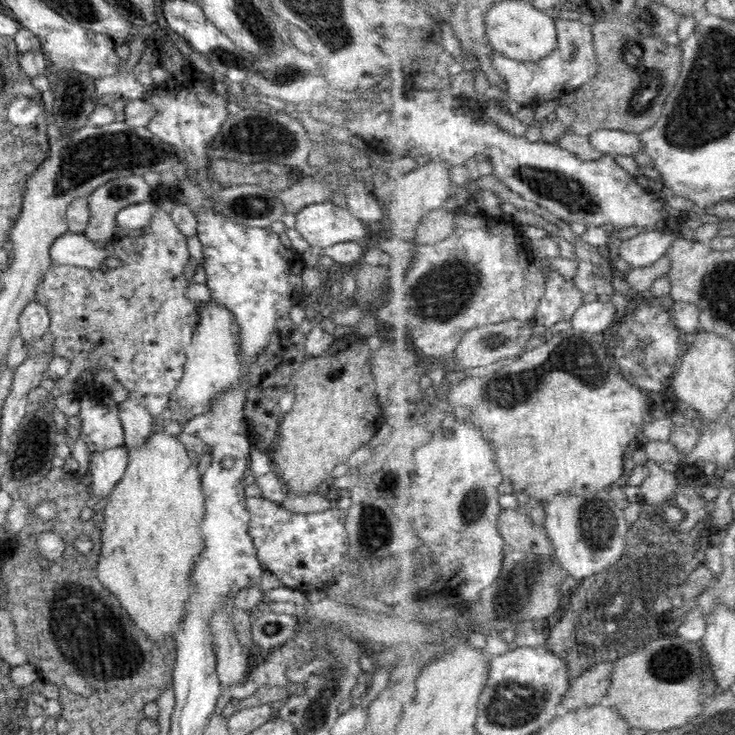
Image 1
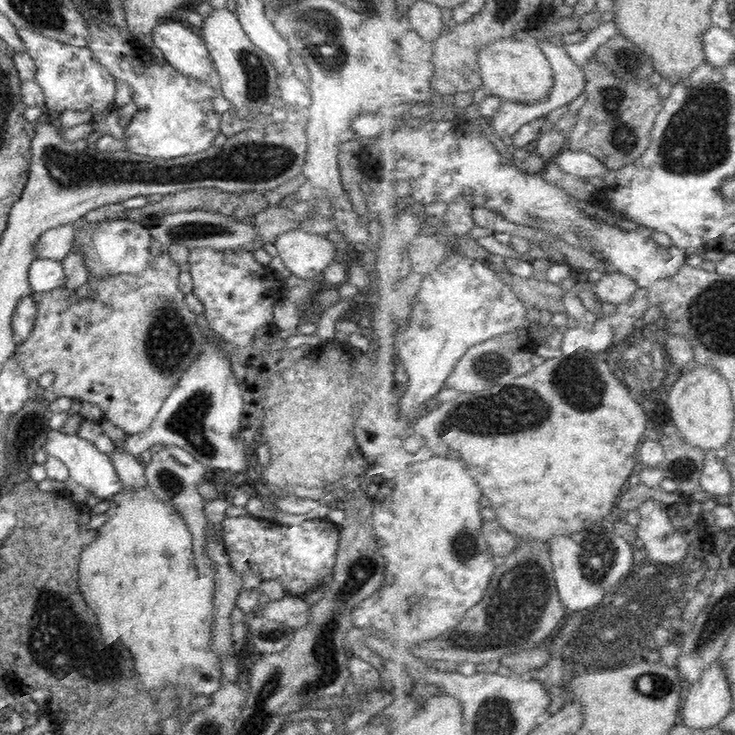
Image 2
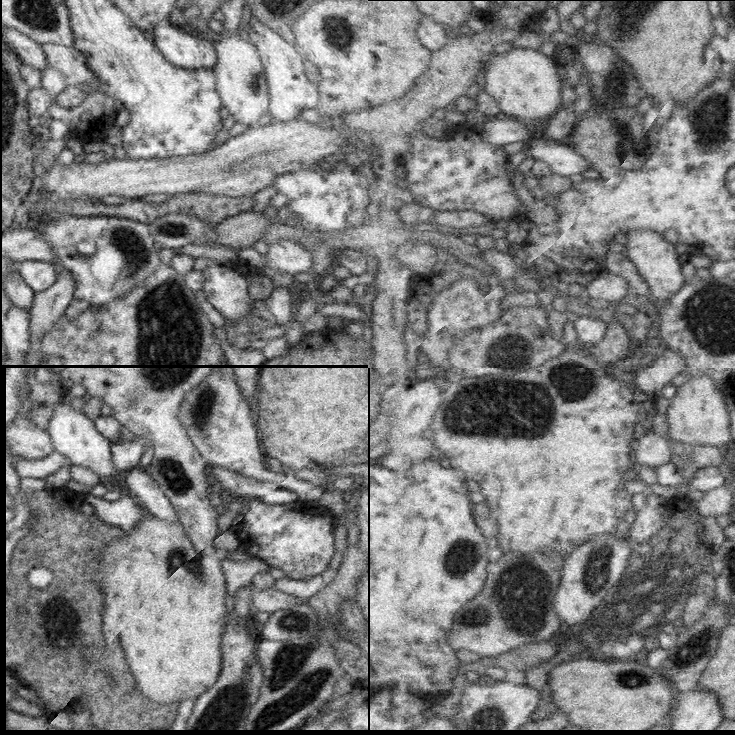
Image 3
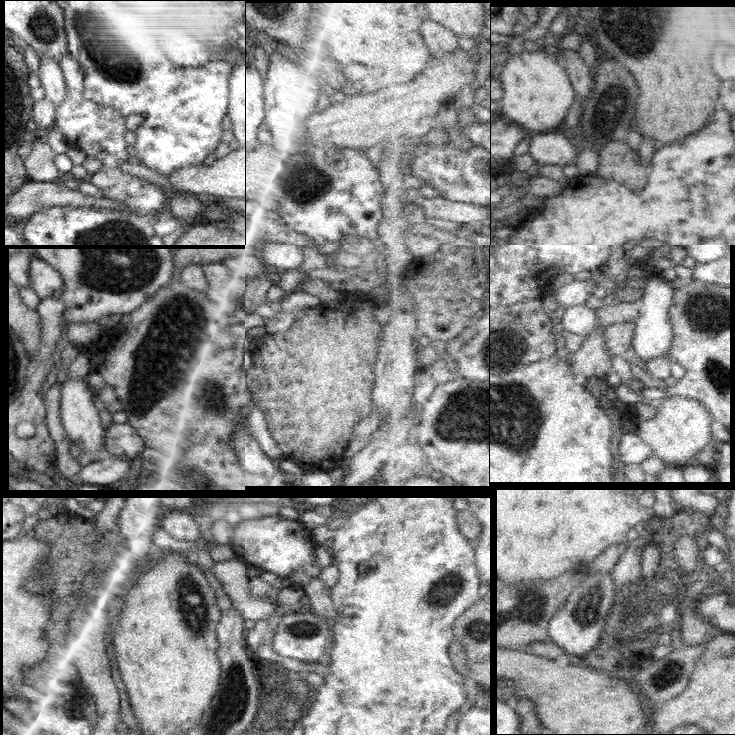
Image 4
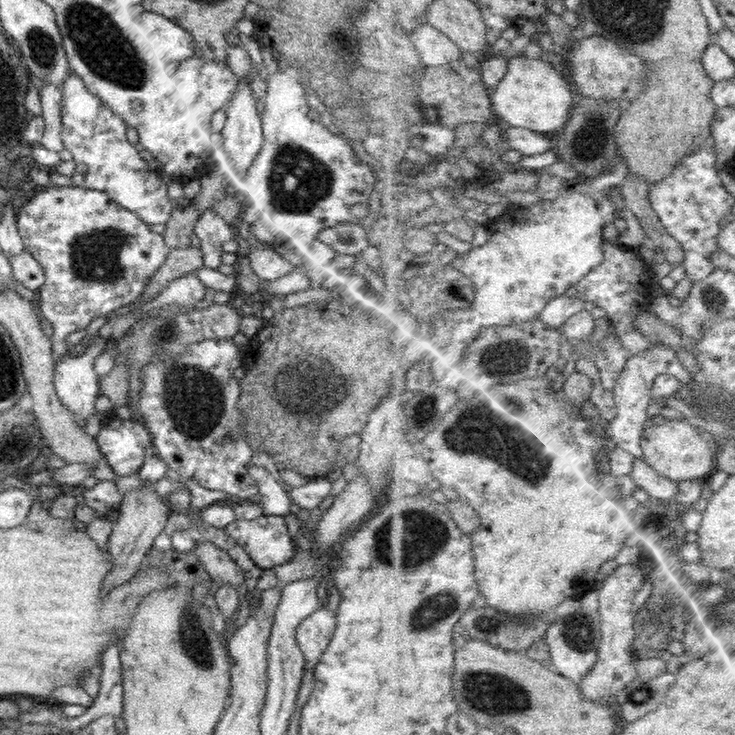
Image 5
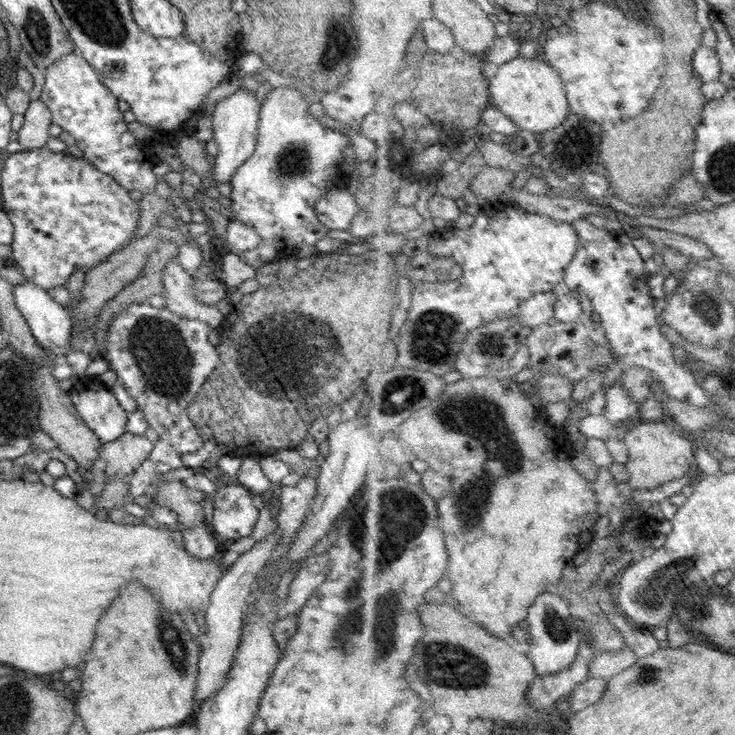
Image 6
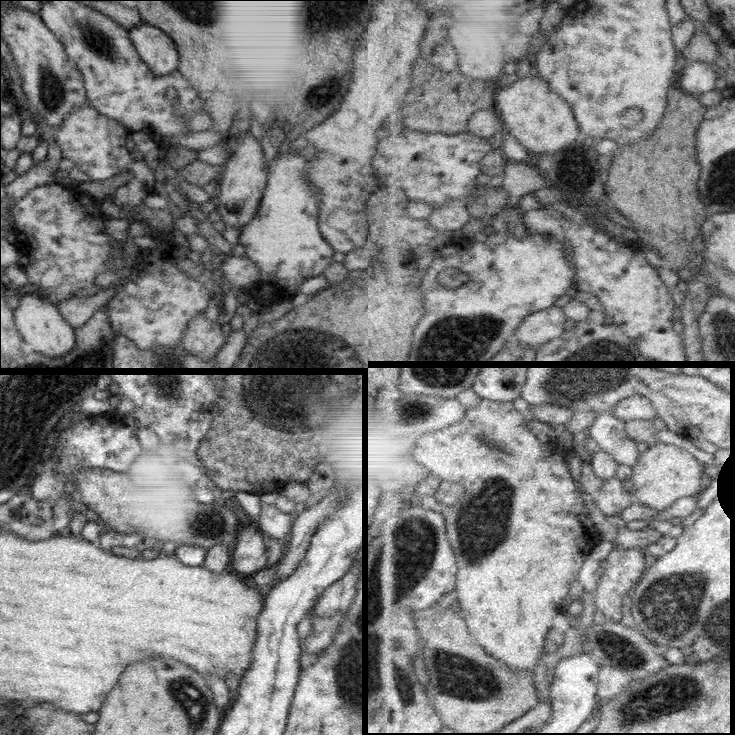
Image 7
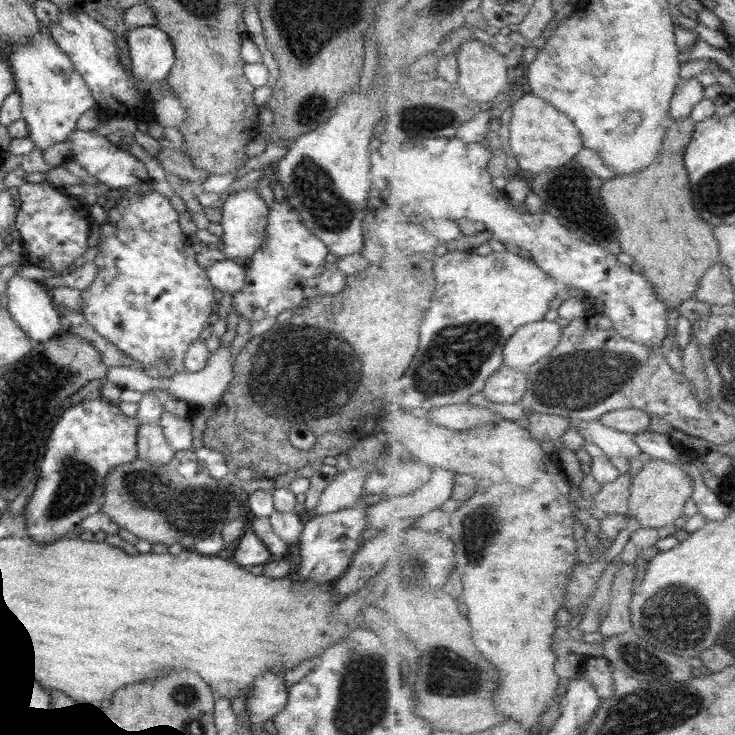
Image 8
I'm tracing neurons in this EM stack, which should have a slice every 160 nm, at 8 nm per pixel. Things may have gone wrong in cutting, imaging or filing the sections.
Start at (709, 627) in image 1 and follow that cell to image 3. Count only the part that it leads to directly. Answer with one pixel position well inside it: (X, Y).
(698, 714)

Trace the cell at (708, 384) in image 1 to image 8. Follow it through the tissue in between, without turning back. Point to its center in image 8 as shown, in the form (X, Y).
(660, 492)

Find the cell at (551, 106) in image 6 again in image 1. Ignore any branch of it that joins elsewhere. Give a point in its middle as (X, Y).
(517, 30)

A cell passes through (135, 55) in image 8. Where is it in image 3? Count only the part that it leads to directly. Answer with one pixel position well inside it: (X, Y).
(187, 52)

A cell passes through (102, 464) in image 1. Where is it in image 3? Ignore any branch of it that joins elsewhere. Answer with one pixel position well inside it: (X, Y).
(72, 435)

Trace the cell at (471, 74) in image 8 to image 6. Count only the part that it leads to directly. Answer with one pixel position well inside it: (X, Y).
(473, 29)

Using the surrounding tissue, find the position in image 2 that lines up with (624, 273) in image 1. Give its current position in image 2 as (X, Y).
(611, 302)

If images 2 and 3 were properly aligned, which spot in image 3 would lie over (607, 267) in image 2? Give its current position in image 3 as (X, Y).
(621, 256)

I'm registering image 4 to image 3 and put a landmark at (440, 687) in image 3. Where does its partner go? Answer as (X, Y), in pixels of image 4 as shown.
(433, 703)

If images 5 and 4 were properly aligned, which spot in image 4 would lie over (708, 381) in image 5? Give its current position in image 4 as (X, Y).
(707, 372)

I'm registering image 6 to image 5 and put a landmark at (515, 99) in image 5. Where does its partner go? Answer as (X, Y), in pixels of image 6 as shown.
(510, 85)

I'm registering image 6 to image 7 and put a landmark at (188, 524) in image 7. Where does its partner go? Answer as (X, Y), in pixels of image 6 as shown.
(173, 489)

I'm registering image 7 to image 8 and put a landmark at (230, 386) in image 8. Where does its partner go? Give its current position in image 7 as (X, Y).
(224, 393)

